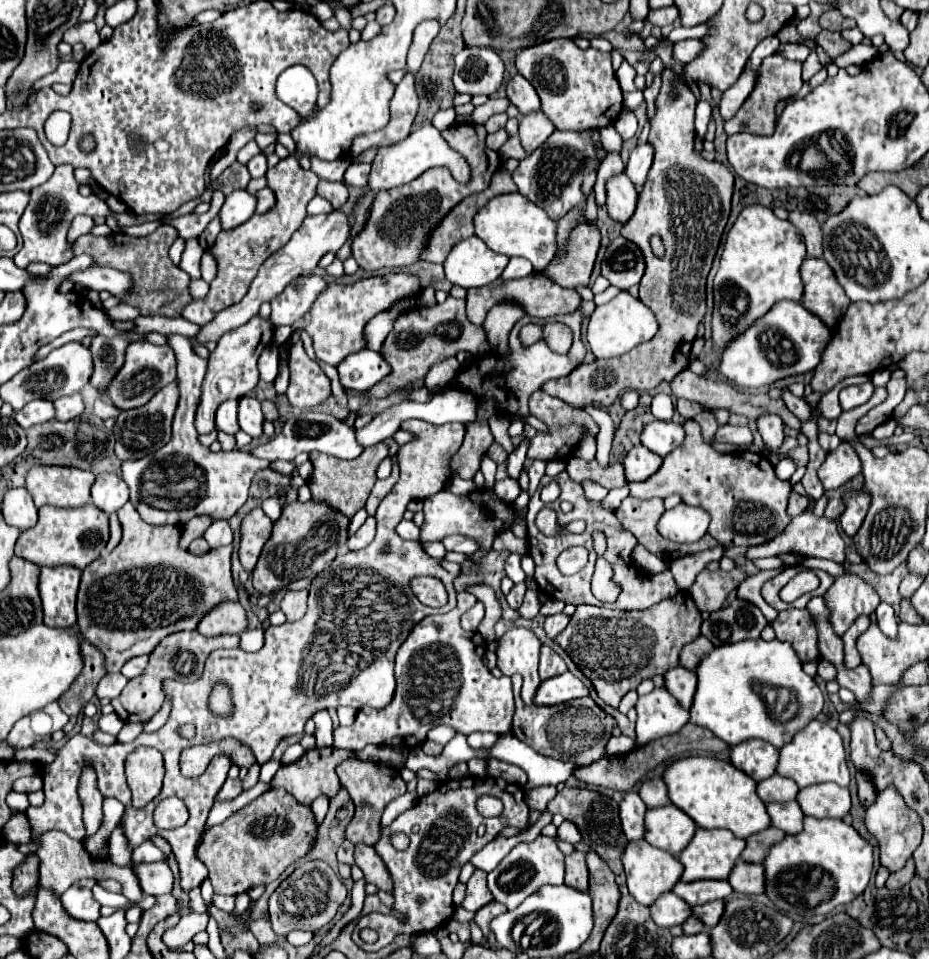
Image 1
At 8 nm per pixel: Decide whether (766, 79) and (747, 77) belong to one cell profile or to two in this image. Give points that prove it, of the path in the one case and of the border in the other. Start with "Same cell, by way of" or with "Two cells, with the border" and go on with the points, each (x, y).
Two cells, with the border (725, 121), (735, 117), (735, 114), (737, 114), (737, 112), (741, 109), (741, 106), (745, 103), (745, 100), (753, 91), (756, 82), (757, 71)

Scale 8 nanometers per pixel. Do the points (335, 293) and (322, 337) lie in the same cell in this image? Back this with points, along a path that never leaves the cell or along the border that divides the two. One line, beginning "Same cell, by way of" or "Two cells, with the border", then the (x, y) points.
Same cell, by way of (325, 314)

